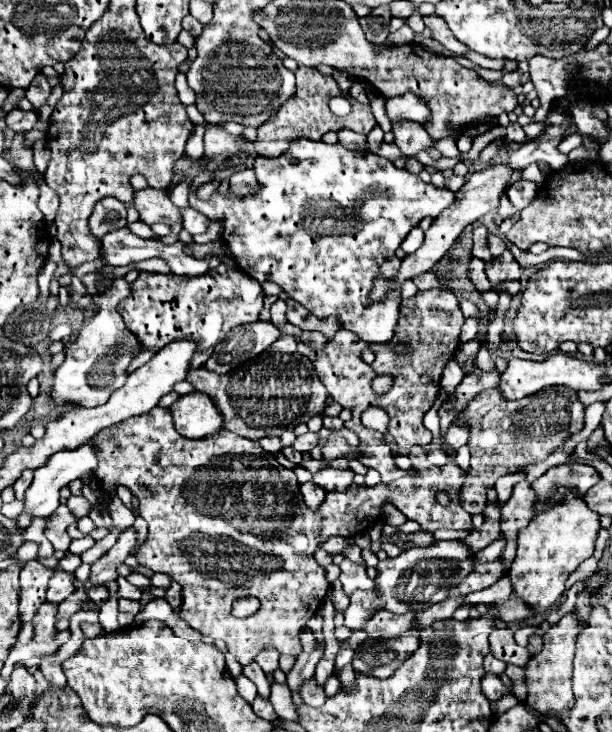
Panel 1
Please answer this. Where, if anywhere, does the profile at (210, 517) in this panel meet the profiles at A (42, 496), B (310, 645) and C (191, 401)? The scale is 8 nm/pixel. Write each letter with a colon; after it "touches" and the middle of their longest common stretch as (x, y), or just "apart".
A: touches (96, 455)
B: touches (299, 639)
C: touches (188, 437)

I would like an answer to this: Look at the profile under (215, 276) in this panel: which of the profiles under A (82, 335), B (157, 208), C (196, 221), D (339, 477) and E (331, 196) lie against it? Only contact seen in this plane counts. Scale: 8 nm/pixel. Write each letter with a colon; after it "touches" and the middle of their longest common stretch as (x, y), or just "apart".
A: touches (124, 321)
B: apart
C: apart
D: apart
E: touches (248, 275)

